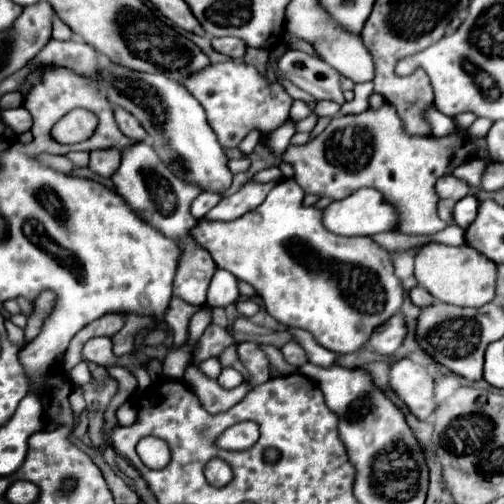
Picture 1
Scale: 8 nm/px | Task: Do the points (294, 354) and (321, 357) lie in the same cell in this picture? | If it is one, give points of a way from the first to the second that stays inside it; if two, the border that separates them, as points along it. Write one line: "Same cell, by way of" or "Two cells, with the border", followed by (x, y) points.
Two cells, with the border (292, 337), (296, 341), (299, 341), (300, 345), (306, 350), (308, 362)

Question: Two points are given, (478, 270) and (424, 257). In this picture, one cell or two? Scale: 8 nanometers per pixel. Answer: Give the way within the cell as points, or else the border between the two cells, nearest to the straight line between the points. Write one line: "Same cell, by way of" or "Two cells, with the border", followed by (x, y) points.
Same cell, by way of (467, 268)

